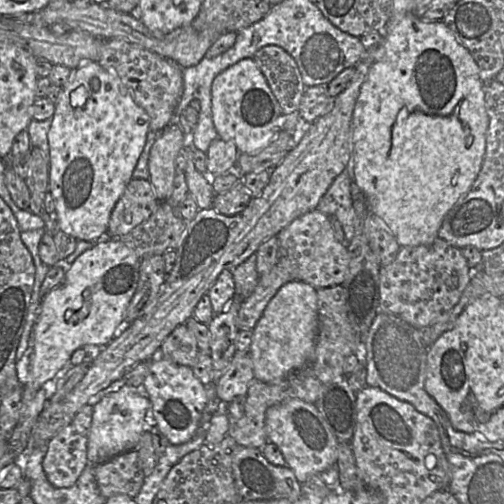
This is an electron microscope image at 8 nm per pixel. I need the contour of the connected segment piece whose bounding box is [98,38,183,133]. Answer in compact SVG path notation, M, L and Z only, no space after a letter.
M101 39L101 52L98 64L111 74L116 74L128 89L135 103L143 108L150 120L150 130L162 132L175 120L175 108L183 93L183 71L175 61L149 51L138 44L123 39Z

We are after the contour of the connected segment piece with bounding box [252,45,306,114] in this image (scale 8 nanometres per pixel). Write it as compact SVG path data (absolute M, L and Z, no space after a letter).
M266 45L252 57L265 76L283 114L297 112L306 86L295 59L278 45Z

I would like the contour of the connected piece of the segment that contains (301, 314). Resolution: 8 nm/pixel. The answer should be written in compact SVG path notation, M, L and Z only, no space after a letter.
M300 280L284 284L266 306L252 333L249 355L255 380L276 383L303 369L313 359L316 346L317 289Z

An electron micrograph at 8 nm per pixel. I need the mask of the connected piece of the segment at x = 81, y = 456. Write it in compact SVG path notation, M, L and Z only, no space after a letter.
M72 424L61 428L47 443L42 467L49 483L55 488L69 488L89 464L87 459L87 437L76 431Z

